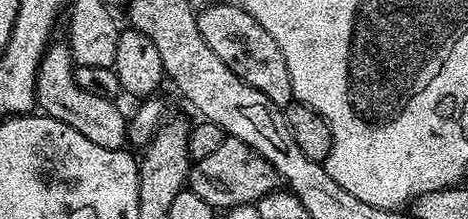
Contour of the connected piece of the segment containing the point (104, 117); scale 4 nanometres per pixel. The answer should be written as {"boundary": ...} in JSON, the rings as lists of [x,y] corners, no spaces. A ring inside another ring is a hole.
{"boundary":[[[55,41],[47,46],[46,54],[38,69],[36,80],[37,109],[48,118],[55,118],[68,128],[76,128],[80,136],[92,140],[92,144],[100,144],[100,148],[123,149],[128,142],[128,118],[122,115],[122,110],[115,99],[104,96],[92,96],[92,92],[84,92],[74,82],[71,67],[68,63],[68,46],[65,41]]]}

